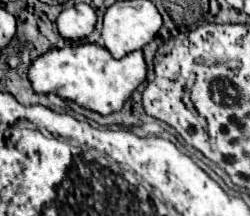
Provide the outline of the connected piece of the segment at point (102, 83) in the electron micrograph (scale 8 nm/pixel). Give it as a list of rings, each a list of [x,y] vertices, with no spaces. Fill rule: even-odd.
[[[90,42],[52,48],[40,58],[36,58],[28,70],[28,80],[34,92],[38,94],[52,92],[64,100],[72,100],[98,114],[112,114],[120,110],[122,104],[130,98],[130,94],[140,86],[144,78],[146,78],[146,62],[140,50],[116,60],[108,54],[106,48]]]

